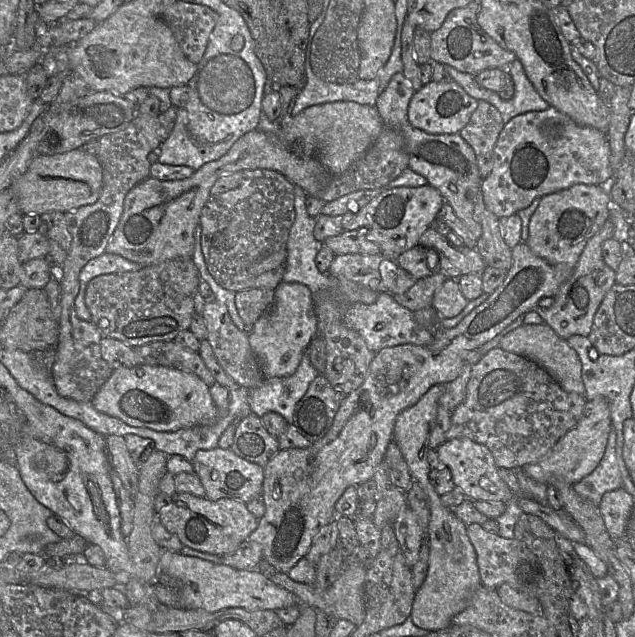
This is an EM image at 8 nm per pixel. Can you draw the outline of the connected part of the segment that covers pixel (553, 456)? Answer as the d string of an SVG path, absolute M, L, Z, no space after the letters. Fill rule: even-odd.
M603 397L589 400L584 406L582 417L577 425L562 436L543 459L525 465L523 470L529 477L547 486L550 480L561 480L573 485L598 466L605 453L610 428L608 401Z

